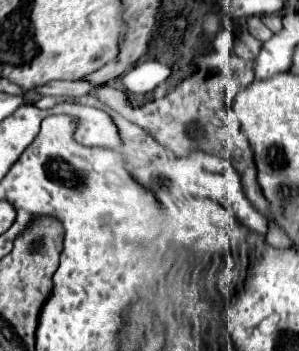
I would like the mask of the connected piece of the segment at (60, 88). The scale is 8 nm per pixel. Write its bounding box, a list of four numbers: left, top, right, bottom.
[40,79,98,95]

